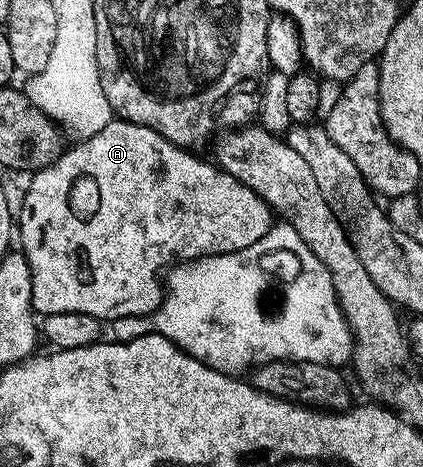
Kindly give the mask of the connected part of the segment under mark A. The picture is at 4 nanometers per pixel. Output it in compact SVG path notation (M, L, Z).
M113 118L105 128L98 130L98 134L76 143L80 144L74 145L73 148L71 145L61 152L56 161L31 177L32 185L24 192L20 212L18 208L18 244L20 240L19 247L32 271L32 311L41 317L50 314L90 314L101 322L111 322L127 316L151 316L159 310L161 302L164 301L166 288L162 283L162 273L169 266L185 260L197 260L203 256L246 250L246 246L254 246L258 238L272 231L274 213L257 192L238 182L238 178L234 178L215 163L207 164L206 161L199 160L195 151L172 144L150 126Z

